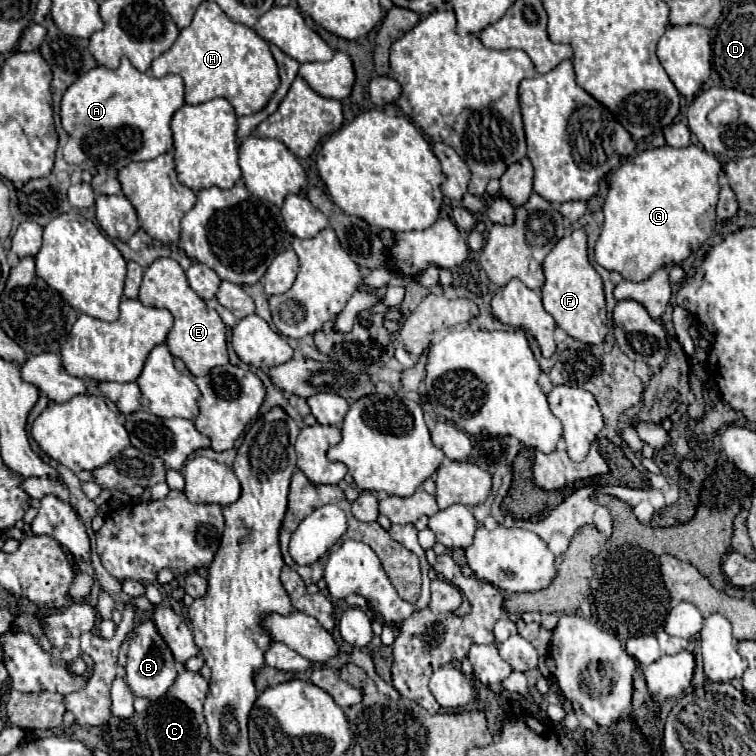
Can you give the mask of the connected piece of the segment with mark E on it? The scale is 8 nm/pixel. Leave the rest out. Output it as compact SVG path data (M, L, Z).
M156 259L146 271L140 287L138 299L148 307L164 307L174 317L174 327L168 333L166 345L170 347L170 353L180 357L188 371L196 375L208 373L212 367L226 365L228 363L228 351L226 351L226 325L220 319L220 315L206 307L206 303L192 291L188 285L186 273L174 259Z

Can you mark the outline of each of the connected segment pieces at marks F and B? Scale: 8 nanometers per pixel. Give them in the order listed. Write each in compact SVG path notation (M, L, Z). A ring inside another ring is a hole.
M578 229L562 237L556 247L544 259L546 283L542 287L544 309L554 317L556 325L562 327L570 337L584 343L602 343L608 335L606 299L602 289L602 277L588 261L588 235Z
M144 619L134 627L134 633L130 637L130 649L128 649L128 663L126 663L126 681L134 695L148 697L148 699L160 699L176 681L176 659L166 645L164 637L158 633L152 619Z

